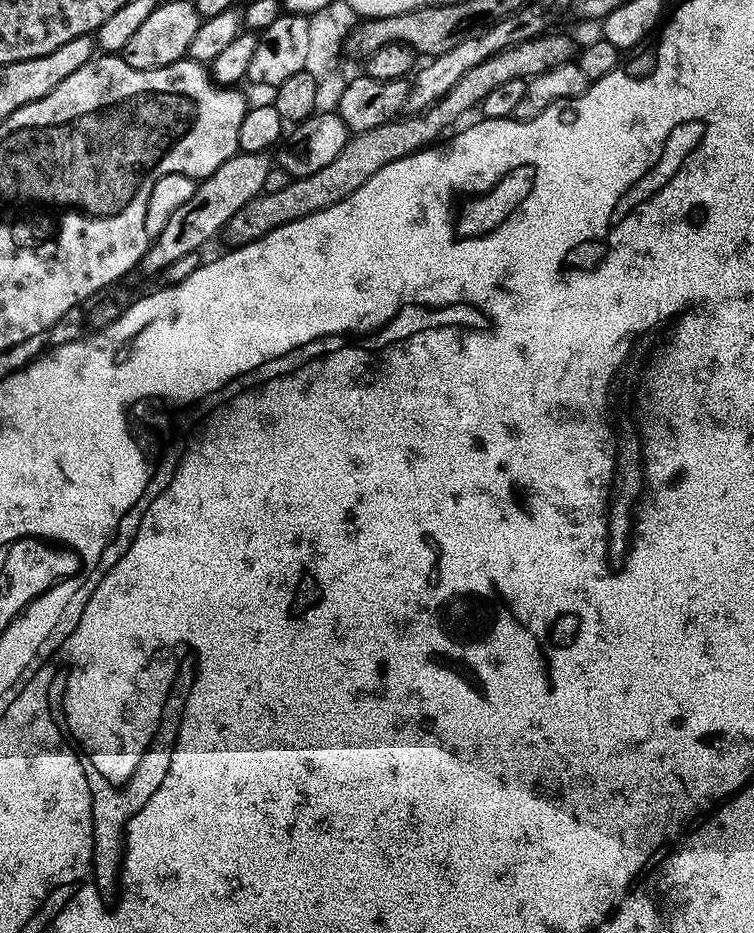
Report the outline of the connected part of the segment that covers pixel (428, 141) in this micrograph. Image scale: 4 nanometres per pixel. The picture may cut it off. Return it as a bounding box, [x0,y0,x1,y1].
[222,31,578,248]

